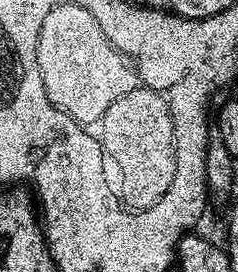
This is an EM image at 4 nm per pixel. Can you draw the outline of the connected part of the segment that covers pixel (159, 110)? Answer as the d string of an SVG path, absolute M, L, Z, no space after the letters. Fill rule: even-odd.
M147 87L139 93L130 93L108 110L104 122L104 141L102 149L113 158L121 176L121 188L119 195L123 204L132 211L148 210L157 200L163 198L165 192L173 182L176 175L176 144L175 125L172 122L172 114L169 112L168 102L164 95Z

